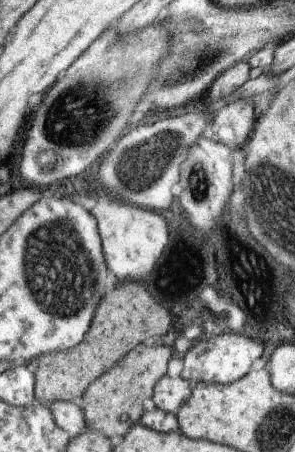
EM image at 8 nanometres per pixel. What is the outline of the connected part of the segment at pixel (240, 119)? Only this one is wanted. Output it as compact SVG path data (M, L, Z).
M252 98L231 101L211 118L211 138L228 147L243 147L253 128Z

